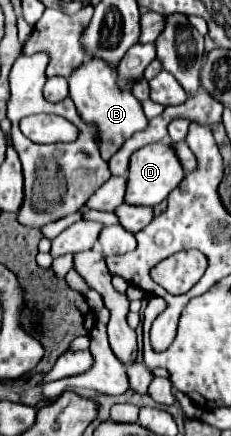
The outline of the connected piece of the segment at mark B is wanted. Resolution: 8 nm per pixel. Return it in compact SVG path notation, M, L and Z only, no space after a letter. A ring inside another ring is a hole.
M87 59L81 67L77 67L69 77L69 97L73 99L79 115L87 119L87 123L95 123L101 135L100 154L105 161L123 145L125 139L135 135L137 131L147 129L147 117L141 103L131 95L131 91L119 91L115 83L115 71L103 59Z

